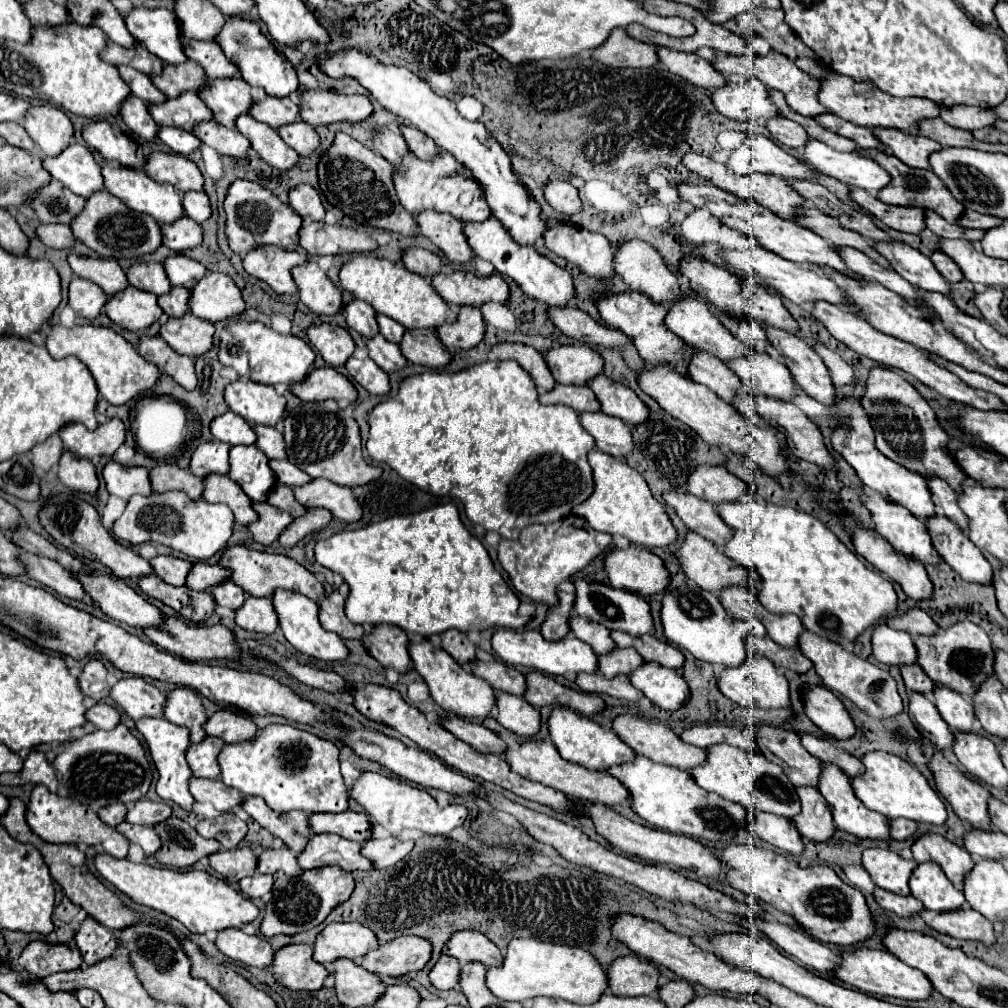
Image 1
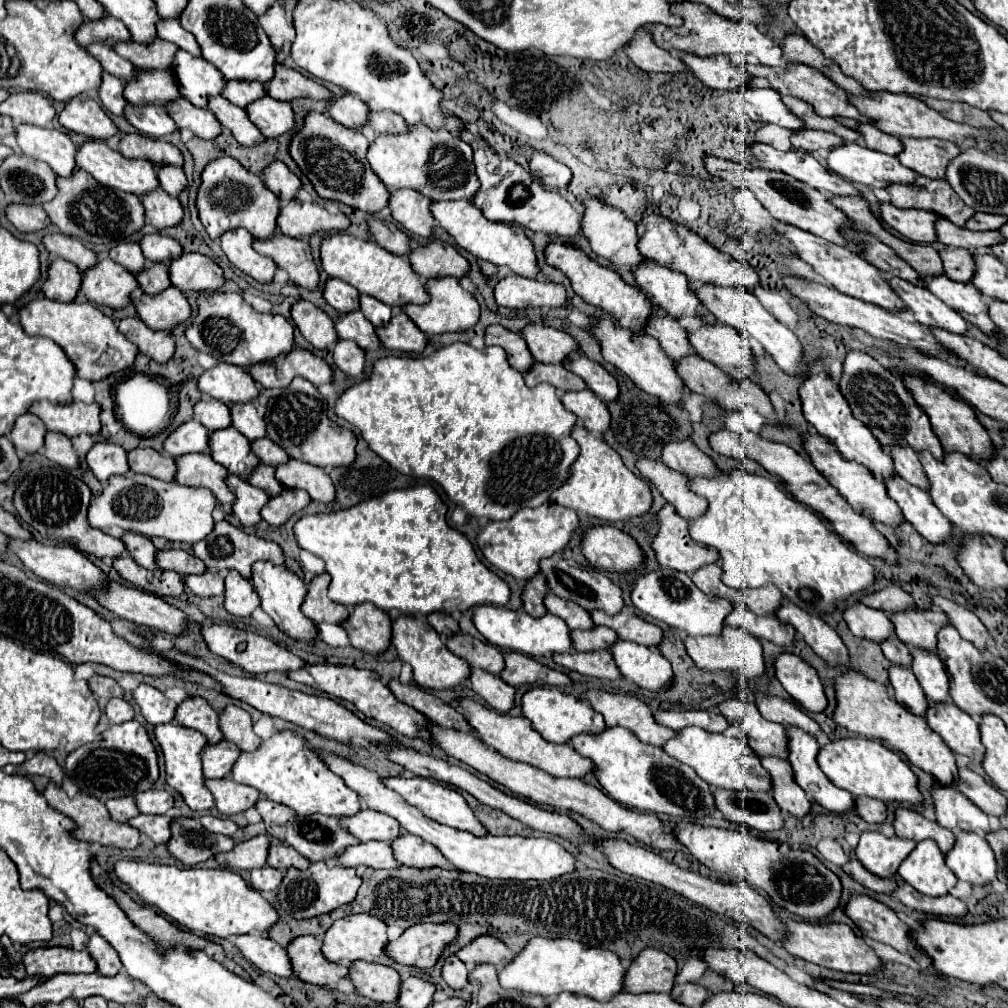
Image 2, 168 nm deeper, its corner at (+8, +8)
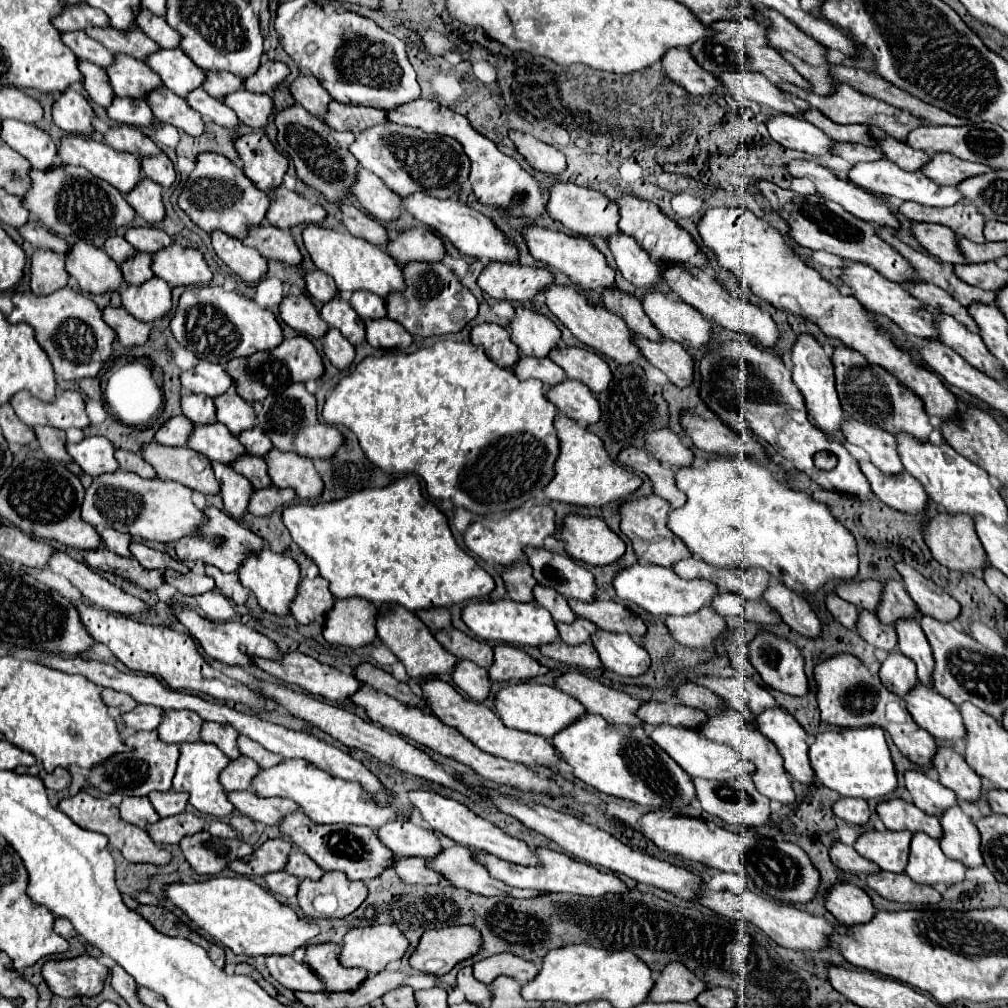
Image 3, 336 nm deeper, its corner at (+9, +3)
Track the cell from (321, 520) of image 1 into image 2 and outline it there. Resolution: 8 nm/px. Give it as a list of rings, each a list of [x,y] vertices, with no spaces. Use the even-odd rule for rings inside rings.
[[[284,490],[280,496],[274,496],[268,500],[268,504],[262,508],[262,518],[272,526],[282,526],[292,514],[304,510],[310,504],[310,496],[304,490]]]

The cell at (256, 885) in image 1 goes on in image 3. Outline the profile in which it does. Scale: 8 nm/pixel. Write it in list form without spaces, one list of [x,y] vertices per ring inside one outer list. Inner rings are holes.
[[[285,871],[267,873],[267,875],[265,875],[265,881],[267,881],[267,889],[269,889],[271,893],[275,893],[277,897],[281,897],[281,899],[289,899],[289,897],[297,895],[299,883],[301,883],[299,877],[289,875],[289,873],[285,873]]]

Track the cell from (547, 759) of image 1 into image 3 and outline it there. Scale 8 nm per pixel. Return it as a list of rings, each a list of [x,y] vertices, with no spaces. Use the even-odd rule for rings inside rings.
[[[431,677],[425,679],[421,683],[421,691],[425,697],[425,703],[431,711],[433,717],[437,717],[439,721],[443,721],[445,725],[457,729],[463,737],[467,737],[471,743],[475,743],[481,751],[487,751],[491,755],[503,757],[507,761],[515,761],[515,763],[535,763],[535,765],[545,765],[549,767],[551,763],[559,763],[559,755],[555,753],[553,745],[533,733],[525,733],[525,731],[517,731],[517,729],[509,729],[503,725],[503,721],[499,719],[499,715],[491,709],[487,709],[483,703],[475,703],[469,699],[463,699],[449,683],[441,681],[439,677]]]

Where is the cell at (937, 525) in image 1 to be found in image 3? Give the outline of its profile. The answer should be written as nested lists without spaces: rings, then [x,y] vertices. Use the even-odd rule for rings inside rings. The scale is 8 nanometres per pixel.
[[[871,461],[859,463],[861,473],[867,477],[871,491],[889,507],[899,509],[901,513],[921,513],[927,503],[927,495],[919,481],[911,477],[909,473],[899,473],[895,477],[881,473]]]

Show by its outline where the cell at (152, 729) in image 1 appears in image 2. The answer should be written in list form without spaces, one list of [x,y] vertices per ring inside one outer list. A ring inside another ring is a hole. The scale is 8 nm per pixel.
[[[168,722],[168,724],[156,724],[154,726],[154,736],[160,744],[160,750],[164,754],[164,768],[166,768],[166,784],[170,788],[174,788],[176,792],[180,792],[180,796],[184,798],[184,802],[192,808],[192,810],[208,810],[214,808],[214,800],[212,794],[204,788],[204,776],[202,776],[202,768],[200,768],[200,748],[204,748],[206,738],[200,736],[200,732]]]

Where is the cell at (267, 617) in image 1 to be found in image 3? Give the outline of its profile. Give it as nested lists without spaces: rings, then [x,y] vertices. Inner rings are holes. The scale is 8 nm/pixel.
[[[205,565],[205,573],[215,579],[215,585],[219,587],[219,591],[221,591],[225,597],[233,599],[235,603],[245,603],[245,601],[247,601],[249,591],[241,585],[241,581],[239,581],[239,577],[237,577],[235,571],[223,573],[221,569],[215,569],[215,567],[211,567],[211,565]]]

